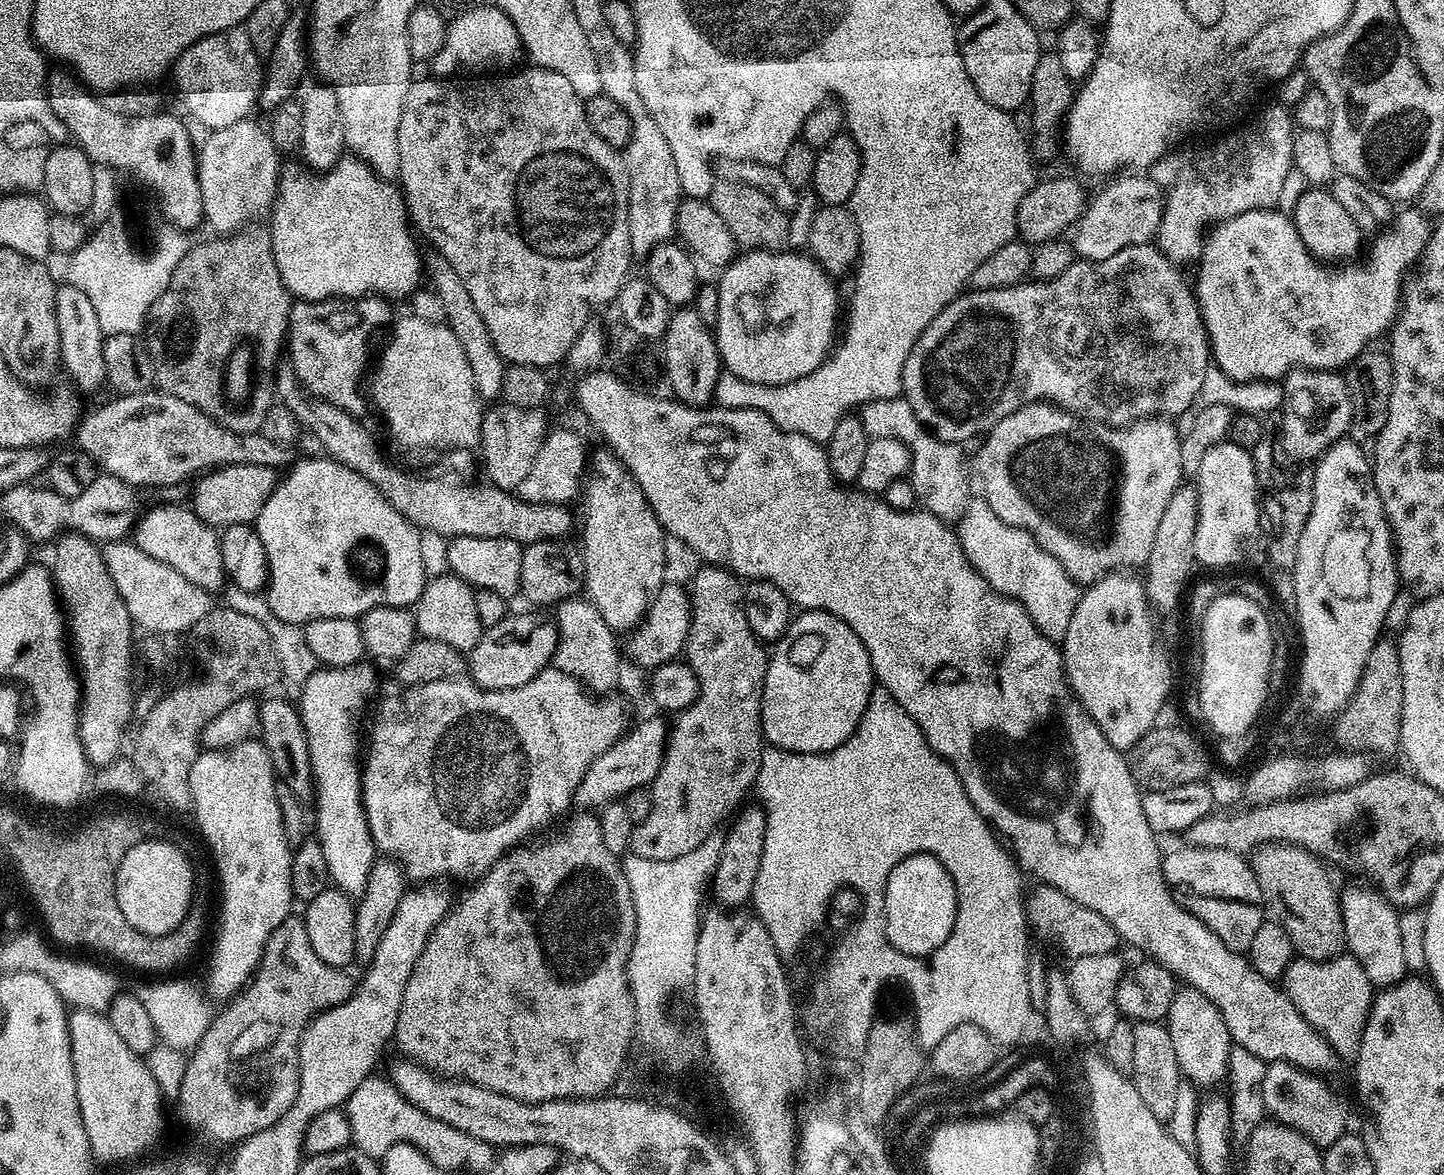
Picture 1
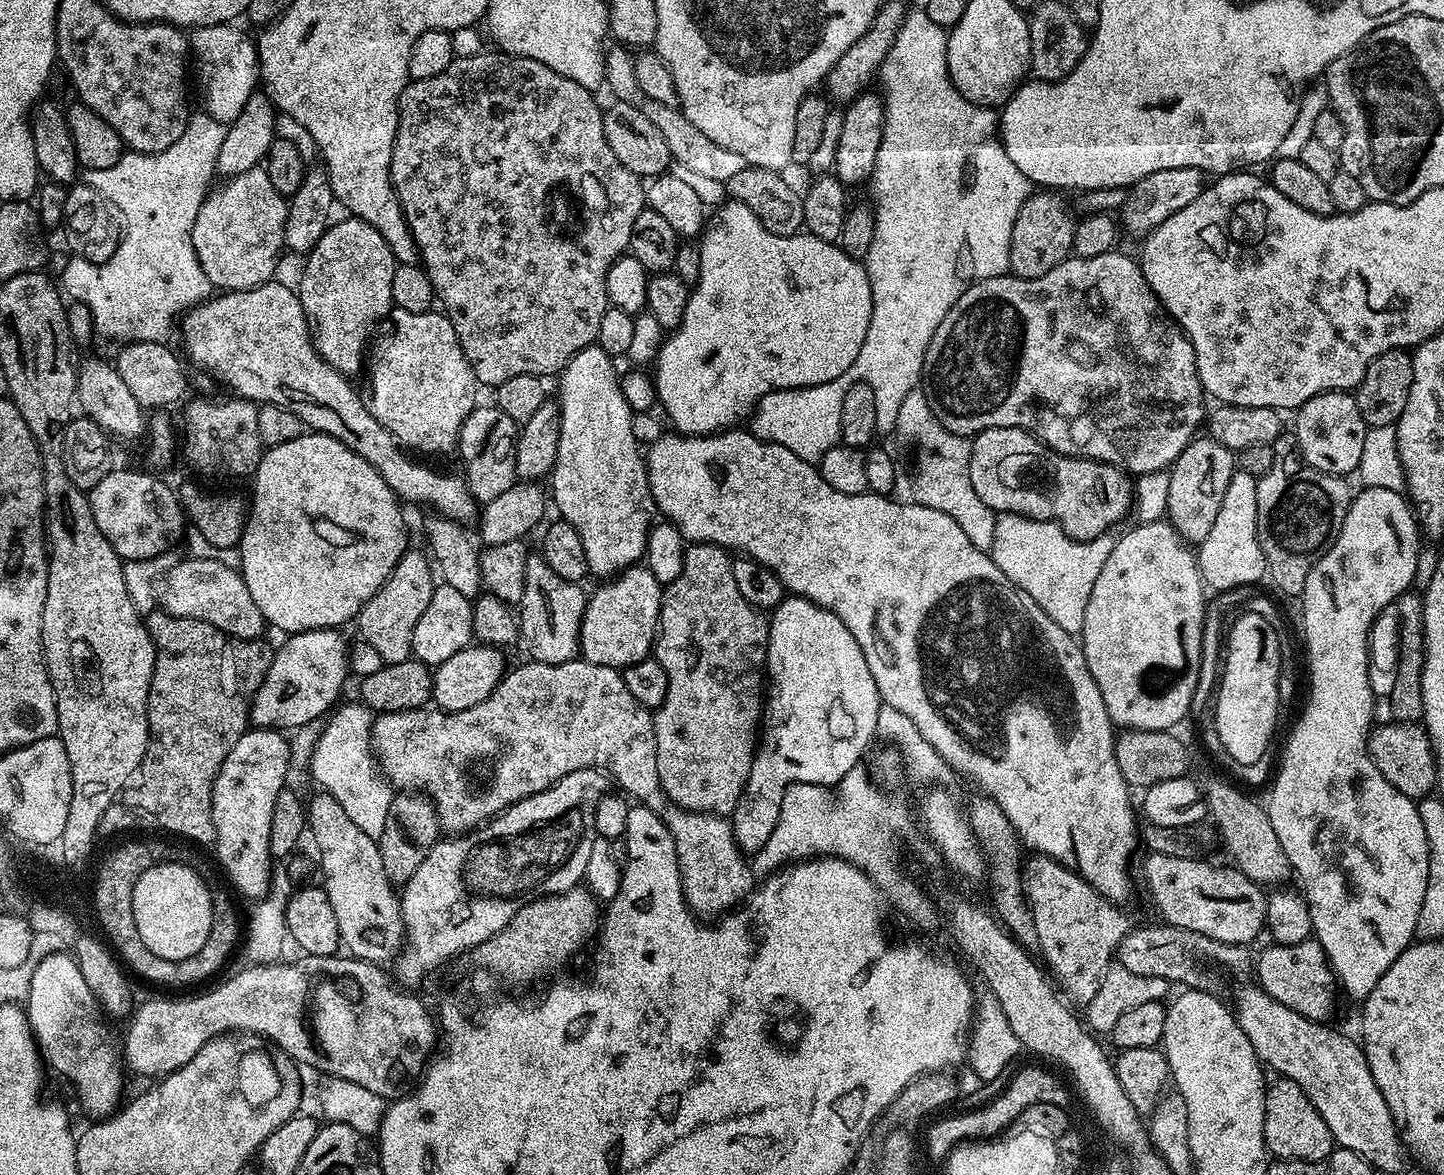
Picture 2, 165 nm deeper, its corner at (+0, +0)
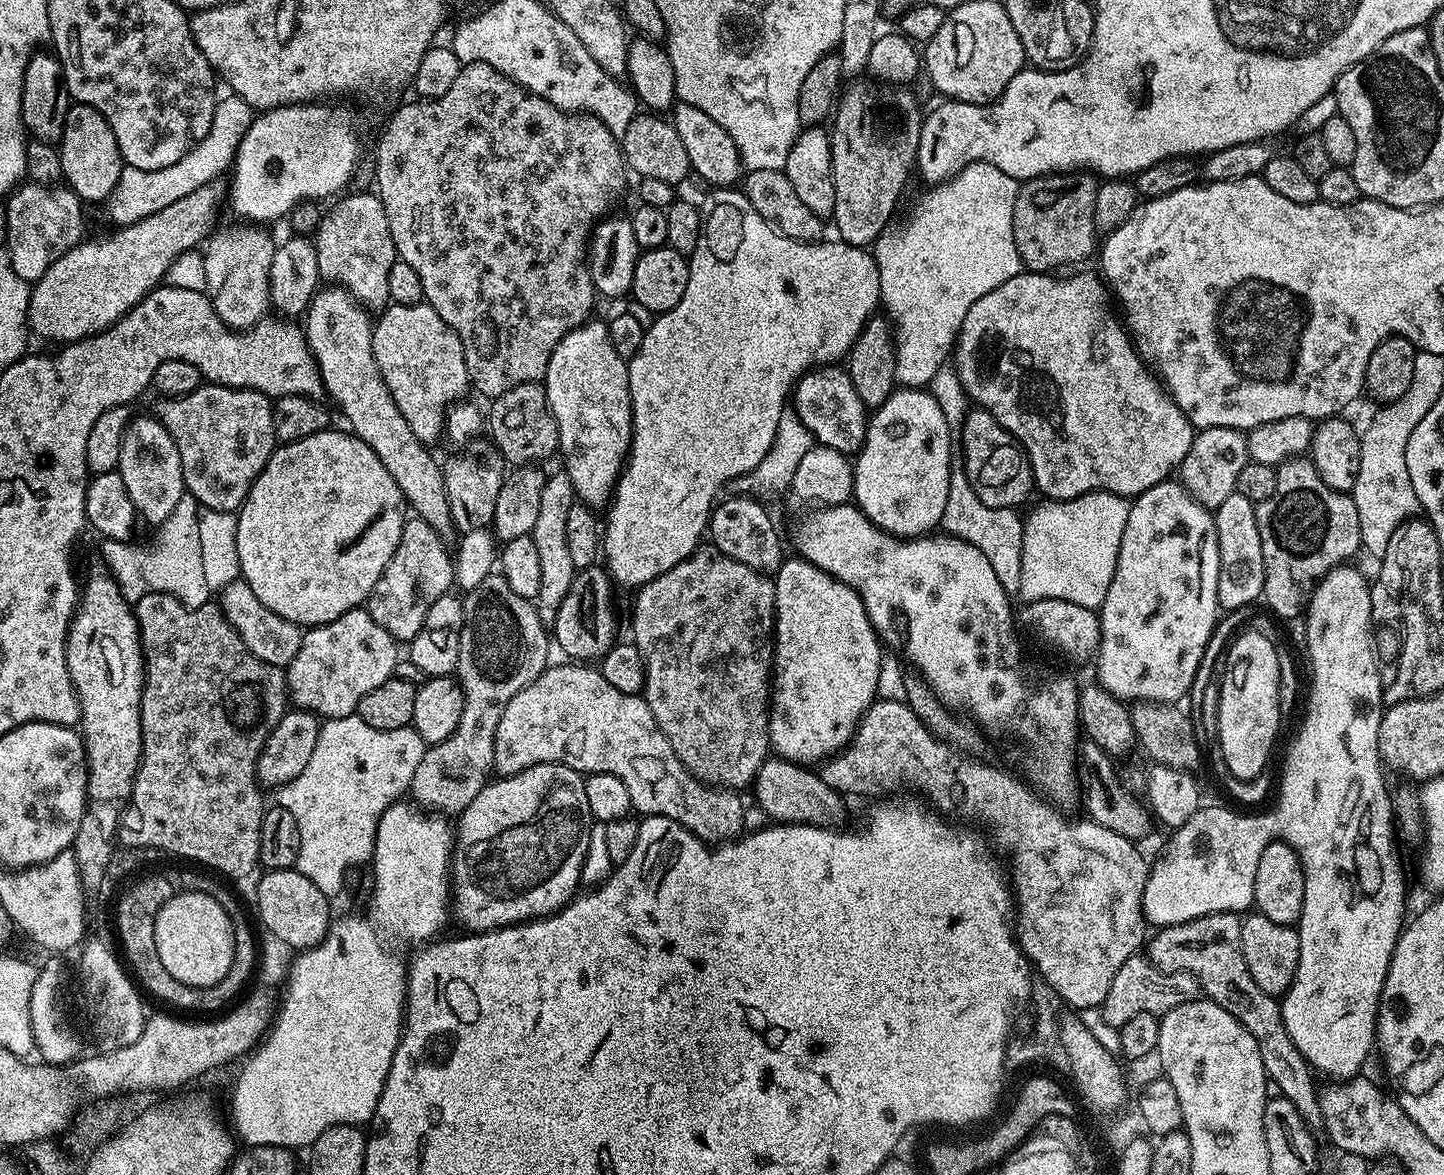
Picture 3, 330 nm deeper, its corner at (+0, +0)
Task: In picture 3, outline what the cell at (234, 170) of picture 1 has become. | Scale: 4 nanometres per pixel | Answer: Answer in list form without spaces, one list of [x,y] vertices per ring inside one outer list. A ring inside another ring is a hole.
[[[240,227],[244,228],[217,231],[207,241],[202,255],[208,283],[206,295],[212,301],[218,318],[222,318],[228,328],[247,330],[269,315],[270,262],[274,262],[277,245],[272,244],[263,227]]]

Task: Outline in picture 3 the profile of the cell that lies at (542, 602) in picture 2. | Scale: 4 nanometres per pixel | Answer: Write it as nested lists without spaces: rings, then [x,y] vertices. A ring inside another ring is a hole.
[[[557,470],[553,476],[551,473],[542,486],[538,518],[534,521],[534,530],[531,534],[534,547],[538,550],[540,569],[542,569],[542,587],[538,589],[534,603],[540,621],[546,626],[552,625],[556,620],[558,606],[562,606],[562,598],[566,598],[572,580],[578,571],[574,566],[574,561],[570,559],[570,549],[566,543],[566,513],[570,511],[570,506],[575,503],[577,503],[576,491],[567,472]]]

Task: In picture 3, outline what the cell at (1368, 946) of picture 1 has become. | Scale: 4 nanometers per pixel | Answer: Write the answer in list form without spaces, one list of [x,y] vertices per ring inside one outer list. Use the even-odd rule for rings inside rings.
[[[1341,566],[1339,568],[1332,568],[1327,574],[1320,579],[1320,583],[1317,584],[1316,589],[1312,592],[1312,598],[1308,602],[1306,609],[1306,617],[1308,623],[1308,642],[1306,645],[1306,652],[1308,652],[1308,660],[1312,663],[1312,689],[1308,692],[1308,713],[1304,716],[1304,725],[1300,728],[1300,733],[1296,736],[1296,741],[1288,748],[1288,757],[1284,760],[1284,777],[1280,780],[1280,797],[1276,800],[1276,805],[1273,806],[1269,812],[1265,811],[1260,814],[1260,824],[1268,824],[1268,828],[1272,828],[1272,836],[1276,840],[1285,840],[1287,844],[1293,848],[1298,854],[1298,858],[1302,862],[1304,867],[1304,901],[1302,902],[1302,914],[1298,921],[1298,931],[1300,933],[1300,953],[1298,954],[1298,970],[1294,974],[1292,979],[1292,985],[1288,987],[1288,991],[1284,993],[1282,999],[1279,1001],[1280,1005],[1280,1017],[1282,1022],[1286,1026],[1286,1034],[1290,1036],[1294,1042],[1294,1046],[1299,1050],[1302,1058],[1312,1066],[1317,1073],[1320,1072],[1324,1076],[1332,1076],[1333,1081],[1343,1082],[1345,1080],[1353,1079],[1357,1075],[1356,1072],[1364,1063],[1368,1060],[1368,1055],[1374,1052],[1374,1041],[1376,1038],[1376,1013],[1380,1006],[1380,991],[1384,989],[1384,979],[1388,973],[1388,967],[1392,961],[1392,955],[1394,954],[1394,946],[1398,942],[1400,933],[1406,924],[1406,915],[1404,916],[1404,872],[1400,869],[1400,856],[1396,853],[1396,840],[1398,841],[1398,829],[1394,819],[1394,800],[1390,795],[1390,788],[1388,792],[1388,784],[1384,781],[1384,772],[1386,773],[1385,765],[1382,763],[1380,758],[1380,751],[1378,750],[1378,726],[1382,722],[1384,717],[1385,703],[1384,703],[1384,688],[1382,683],[1380,684],[1380,668],[1376,665],[1376,652],[1372,649],[1372,600],[1374,604],[1374,592],[1368,589],[1368,580],[1359,572],[1356,568],[1348,568],[1352,566]]]

